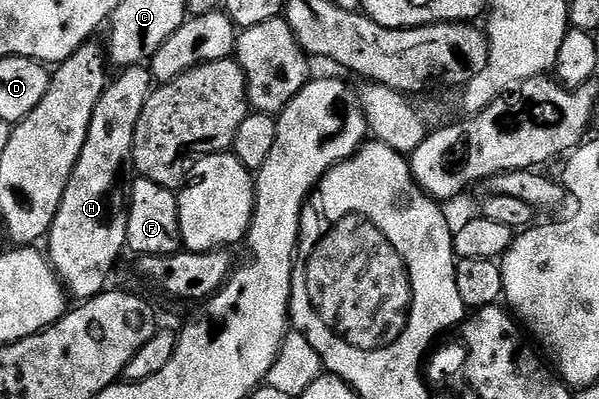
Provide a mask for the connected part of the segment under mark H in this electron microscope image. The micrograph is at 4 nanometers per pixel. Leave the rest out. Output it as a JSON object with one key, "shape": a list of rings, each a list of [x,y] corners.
{"shape":[[[129,65],[119,73],[122,74],[115,81],[113,78],[107,84],[105,91],[100,95],[100,103],[96,103],[96,111],[92,111],[92,123],[88,127],[88,139],[84,139],[84,151],[80,151],[80,159],[64,191],[60,211],[56,211],[54,226],[48,234],[48,260],[54,266],[71,298],[89,299],[103,292],[107,288],[106,280],[110,277],[110,264],[126,249],[128,189],[125,184],[122,186],[122,172],[125,171],[126,165],[128,169],[131,164],[136,123],[140,119],[140,111],[144,111],[144,103],[148,103],[156,82],[146,65]]]}

